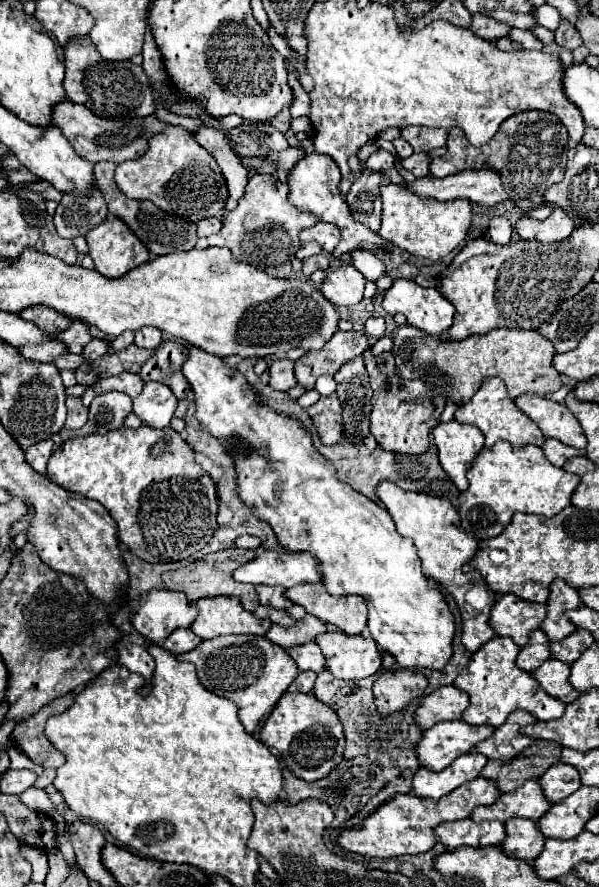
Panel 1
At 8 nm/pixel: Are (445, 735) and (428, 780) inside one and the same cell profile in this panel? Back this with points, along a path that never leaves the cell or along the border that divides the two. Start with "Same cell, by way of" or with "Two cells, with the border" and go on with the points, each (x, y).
Two cells, with the border (420, 766), (425, 766), (435, 771), (442, 771), (445, 767), (451, 765), (457, 757), (475, 750)

